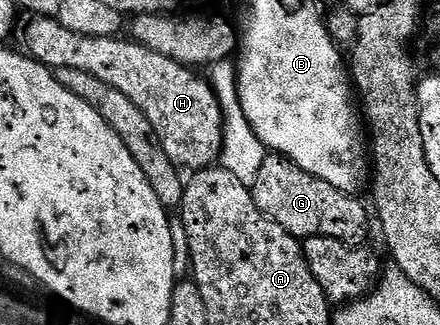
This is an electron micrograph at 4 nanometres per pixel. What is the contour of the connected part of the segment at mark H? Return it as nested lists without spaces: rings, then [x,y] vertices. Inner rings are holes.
[[[32,16],[29,19],[28,31],[24,34],[25,40],[28,41],[28,47],[26,47],[28,57],[47,66],[53,72],[61,70],[63,67],[75,68],[78,71],[90,72],[103,83],[118,88],[124,96],[134,101],[134,104],[137,104],[138,108],[145,113],[147,120],[154,127],[159,143],[166,151],[166,156],[177,166],[177,169],[185,171],[188,169],[188,172],[195,172],[209,169],[219,161],[224,142],[225,117],[222,115],[219,96],[207,79],[200,80],[193,69],[182,66],[176,61],[170,60],[169,57],[151,52],[145,46],[131,40],[80,35],[64,28],[54,18]]]

